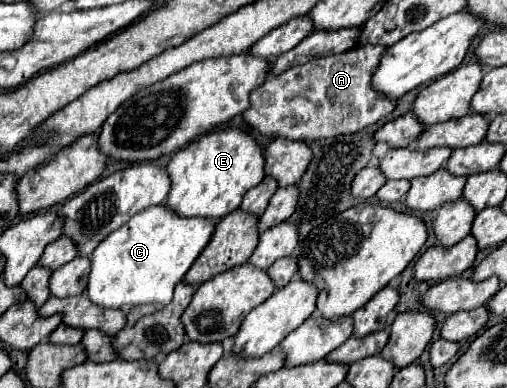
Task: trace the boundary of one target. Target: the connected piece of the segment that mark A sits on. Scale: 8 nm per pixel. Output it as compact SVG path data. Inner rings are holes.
M363 46L289 68L283 74L265 80L261 88L251 92L251 106L243 112L243 122L263 136L287 140L331 138L339 134L353 134L375 124L395 108L395 102L377 96L371 88L371 72L383 52L383 46Z

